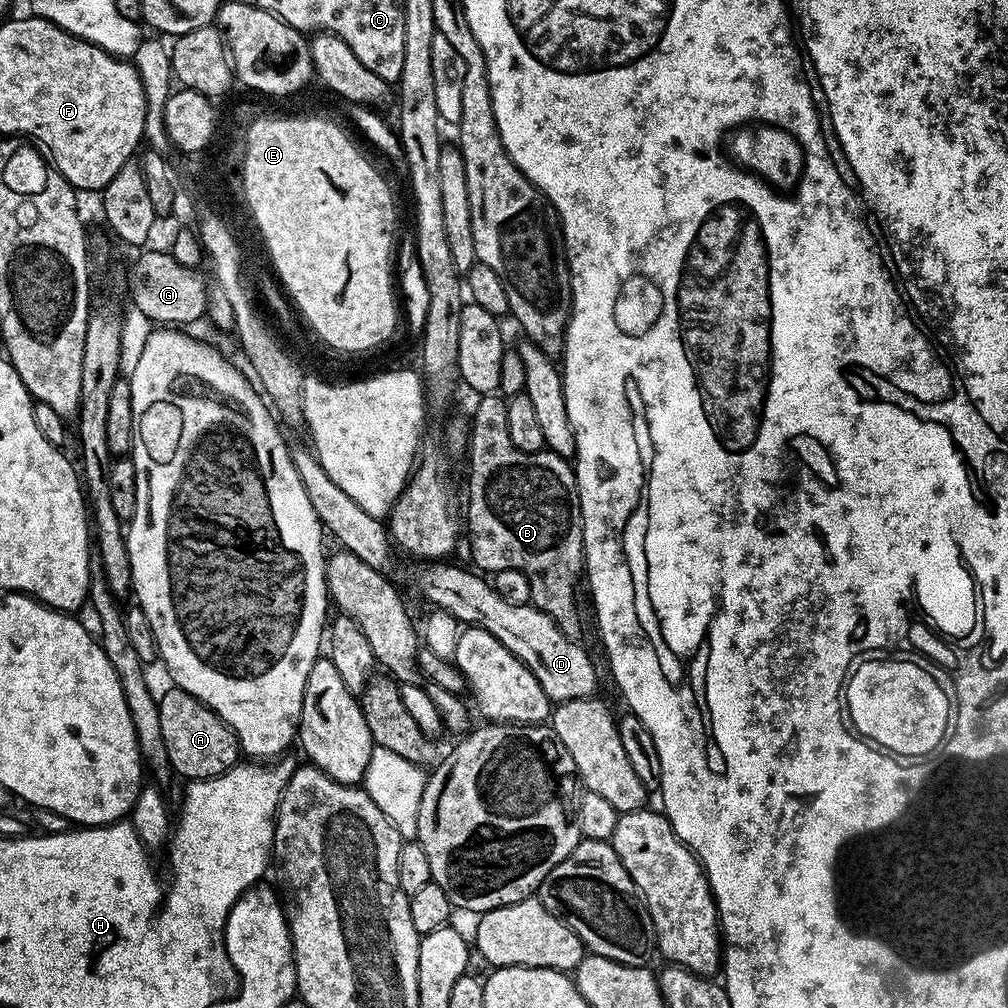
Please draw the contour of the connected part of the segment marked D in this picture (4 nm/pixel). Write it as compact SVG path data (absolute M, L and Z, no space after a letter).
M452 562L422 566L416 576L416 588L432 603L430 605L448 612L461 625L484 628L494 634L494 638L498 638L498 642L502 642L502 646L506 646L506 650L515 654L532 671L534 678L538 678L549 701L597 695L596 664L580 640L566 638L566 634L558 630L554 618L538 610L535 604L514 606L496 593L495 587L489 581L487 584L484 581L487 579L471 567L459 568L448 563Z

